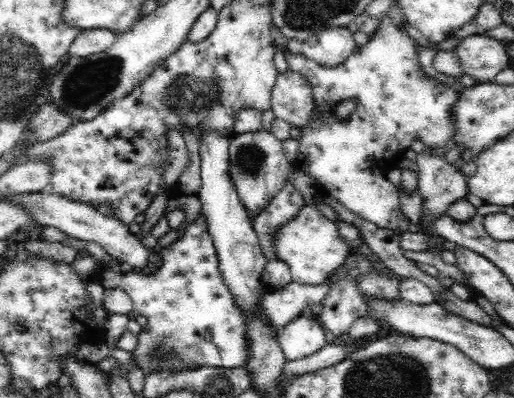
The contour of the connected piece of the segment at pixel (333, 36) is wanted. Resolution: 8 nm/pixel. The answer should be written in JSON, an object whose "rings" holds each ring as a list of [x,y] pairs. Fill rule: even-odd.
{"rings":[[[328,27],[301,42],[301,53],[306,58],[327,67],[344,62],[356,49],[354,33],[347,27]]]}

